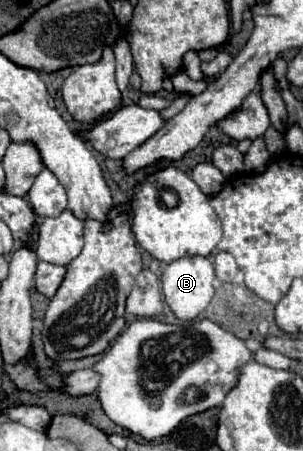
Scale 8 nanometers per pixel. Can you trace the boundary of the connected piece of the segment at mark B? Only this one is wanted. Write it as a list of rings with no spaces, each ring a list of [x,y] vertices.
[[[180,257],[172,261],[162,273],[162,291],[166,303],[174,311],[174,315],[182,321],[196,319],[212,301],[214,287],[212,287],[212,261],[208,257]]]

